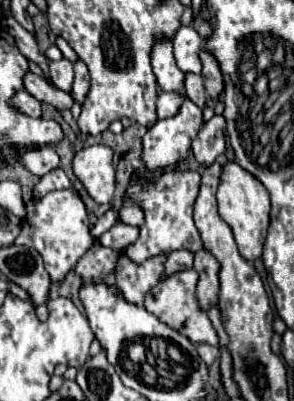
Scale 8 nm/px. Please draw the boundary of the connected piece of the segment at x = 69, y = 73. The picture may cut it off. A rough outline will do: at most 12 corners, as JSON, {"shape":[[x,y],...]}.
{"shape":[[67,59],[49,63],[55,87],[71,91],[73,63]]}

